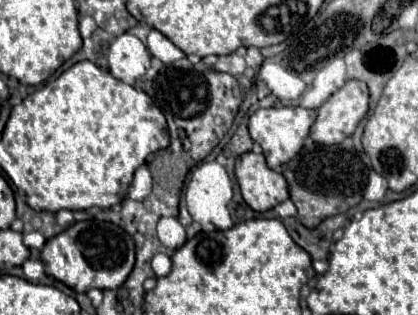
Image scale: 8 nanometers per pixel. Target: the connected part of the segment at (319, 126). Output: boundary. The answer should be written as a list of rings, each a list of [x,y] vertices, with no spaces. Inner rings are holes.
[[[346,81],[318,109],[310,139],[322,145],[336,145],[352,135],[368,111],[368,87],[364,81]]]

